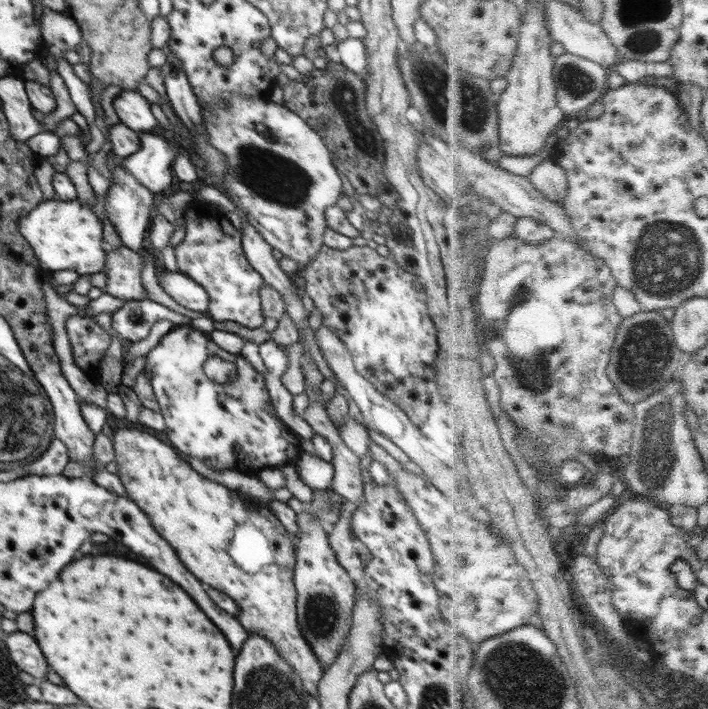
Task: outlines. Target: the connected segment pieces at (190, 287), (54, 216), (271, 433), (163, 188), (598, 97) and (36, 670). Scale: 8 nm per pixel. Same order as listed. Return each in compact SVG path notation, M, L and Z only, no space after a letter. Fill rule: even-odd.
M166 269L166 272L157 276L157 279L164 292L184 308L196 312L208 312L208 293L189 276L179 272L169 272Z
M94 194L92 207L82 205L80 200L62 201L50 199L42 202L19 220L20 234L34 250L40 266L52 273L73 270L79 276L103 272L106 266L106 244L104 244L102 198Z
M189 325L170 330L146 355L144 372L151 376L151 385L160 405L166 429L163 430L170 444L184 457L194 457L206 462L212 472L223 469L255 475L266 467L280 467L294 463L302 452L301 439L283 421L274 417L269 392L263 374L257 372L241 354L231 354L218 347L208 335ZM213 356L235 365L235 376L226 384L214 383L206 378L202 365Z
M138 132L141 147L130 156L121 158L121 164L133 177L152 193L168 192L173 175L176 152L170 142L156 133Z
M566 52L556 59L559 104L568 118L602 101L608 91L608 76L612 69L576 53Z
M13 632L3 638L15 666L23 672L31 674L40 682L46 680L50 668L40 652L40 646L33 636L23 632Z

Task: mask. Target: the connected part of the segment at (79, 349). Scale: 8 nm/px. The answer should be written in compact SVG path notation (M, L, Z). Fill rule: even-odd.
M88 315L68 317L65 323L67 341L73 349L76 366L91 377L92 382L100 383L100 376L96 372L110 346L111 337Z

